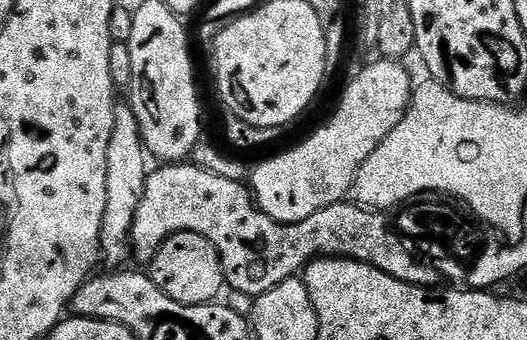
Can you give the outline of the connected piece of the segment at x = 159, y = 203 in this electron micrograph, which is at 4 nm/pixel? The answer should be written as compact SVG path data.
M165 163L157 168L150 172L147 179L143 199L139 199L139 211L135 211L135 221L129 236L132 256L138 257L142 263L152 261L161 244L171 235L194 233L203 235L203 239L210 241L217 249L226 286L249 297L248 299L256 299L271 291L271 287L279 287L279 283L298 276L310 261L322 257L346 257L352 261L362 261L403 283L426 287L440 286L444 277L449 280L446 282L453 283L460 273L462 276L462 262L456 259L445 259L449 261L441 262L439 258L432 257L433 253L422 247L418 241L399 235L396 229L387 223L384 212L366 209L363 205L343 200L331 207L323 207L323 211L315 211L315 215L310 215L299 223L279 223L257 206L252 192L240 181L223 178L222 175L201 169L194 163Z

